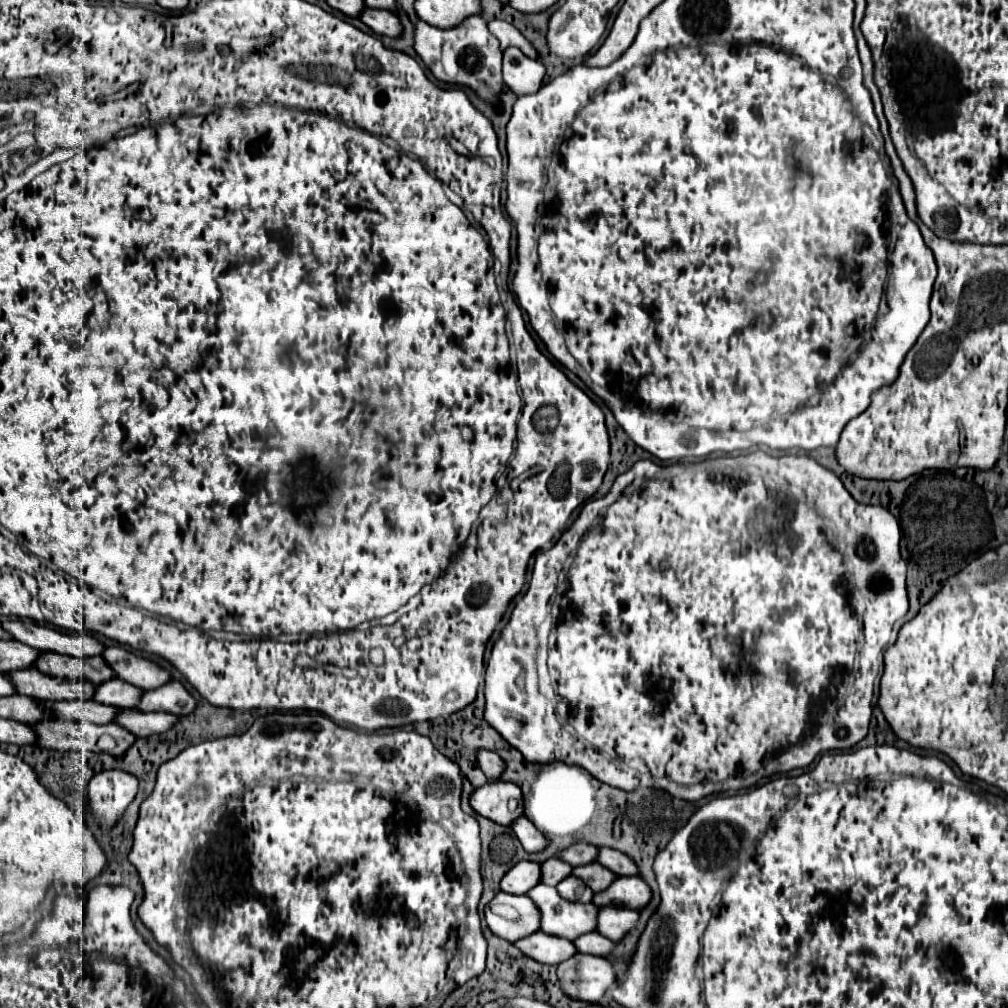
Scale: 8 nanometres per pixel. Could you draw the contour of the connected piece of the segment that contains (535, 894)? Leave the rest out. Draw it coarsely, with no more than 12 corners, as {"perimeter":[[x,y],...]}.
{"perimeter":[[539,884],[527,896],[541,930],[575,940],[597,930],[593,902],[569,902]]}

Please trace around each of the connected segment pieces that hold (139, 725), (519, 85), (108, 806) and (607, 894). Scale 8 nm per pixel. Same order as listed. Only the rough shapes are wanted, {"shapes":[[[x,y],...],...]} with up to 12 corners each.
{"shapes":[[[123,710],[115,722],[137,738],[171,730],[179,716]],[[519,48],[503,52],[503,80],[517,94],[541,88],[545,66]],[[103,770],[89,782],[91,812],[113,826],[131,804],[139,780]],[[619,876],[593,896],[597,906],[643,910],[651,888],[639,876]]]}

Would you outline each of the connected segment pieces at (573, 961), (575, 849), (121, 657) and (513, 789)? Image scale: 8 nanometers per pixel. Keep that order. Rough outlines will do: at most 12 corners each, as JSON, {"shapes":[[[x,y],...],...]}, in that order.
{"shapes":[[[575,954],[557,966],[561,990],[597,1004],[615,984],[609,960]],[[579,842],[559,854],[571,866],[597,860],[599,848]],[[121,646],[103,658],[119,678],[153,690],[171,680],[171,672]],[[489,782],[471,796],[477,814],[501,826],[523,816],[521,788]]]}

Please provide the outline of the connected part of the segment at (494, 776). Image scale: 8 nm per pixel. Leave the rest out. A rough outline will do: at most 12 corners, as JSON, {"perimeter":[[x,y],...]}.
{"perimeter":[[479,750],[479,766],[489,780],[499,780],[505,762],[489,750]]}

